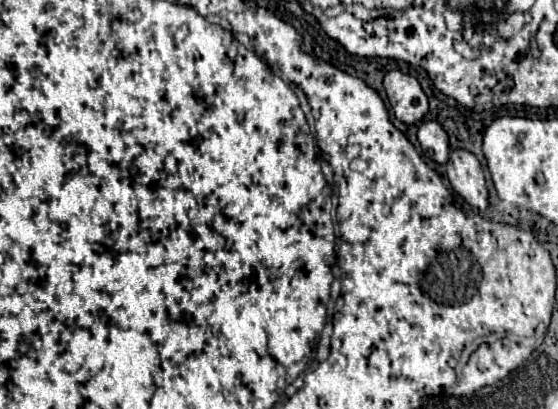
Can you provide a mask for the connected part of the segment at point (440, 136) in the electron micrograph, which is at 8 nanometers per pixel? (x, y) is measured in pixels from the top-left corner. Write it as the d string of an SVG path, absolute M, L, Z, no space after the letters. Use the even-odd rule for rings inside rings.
M422 121L418 127L418 141L426 157L430 157L436 163L448 161L448 153L450 153L448 135L438 121Z

